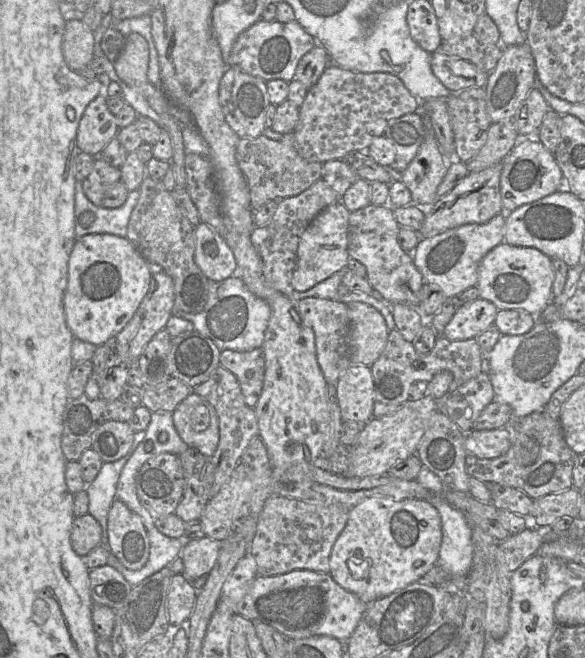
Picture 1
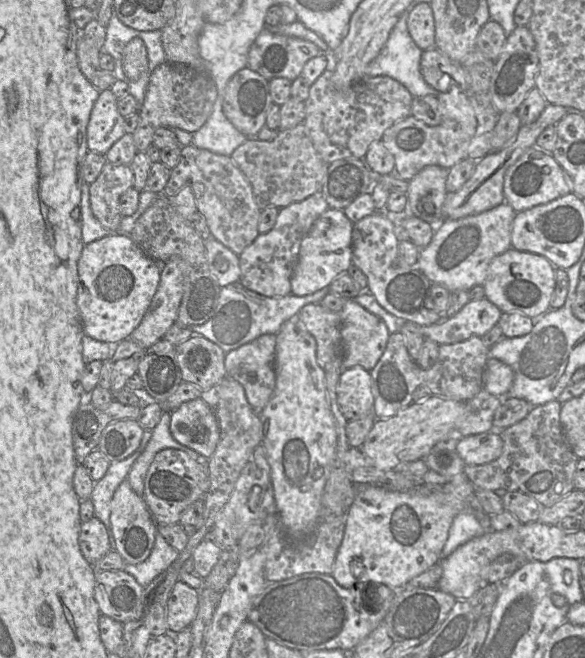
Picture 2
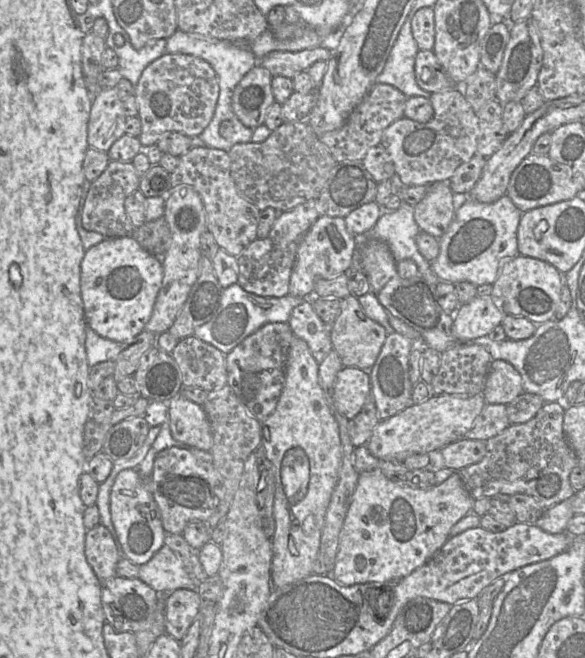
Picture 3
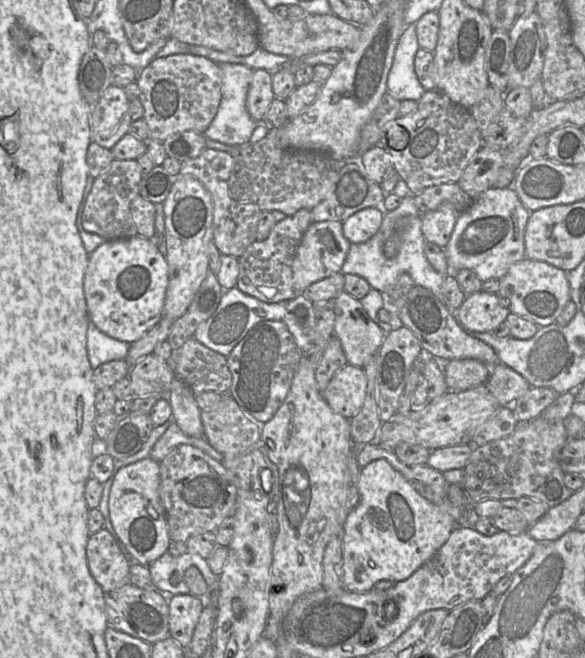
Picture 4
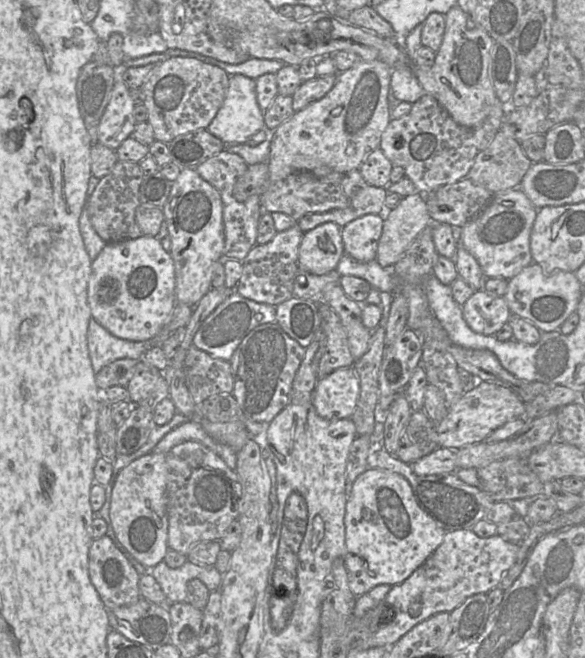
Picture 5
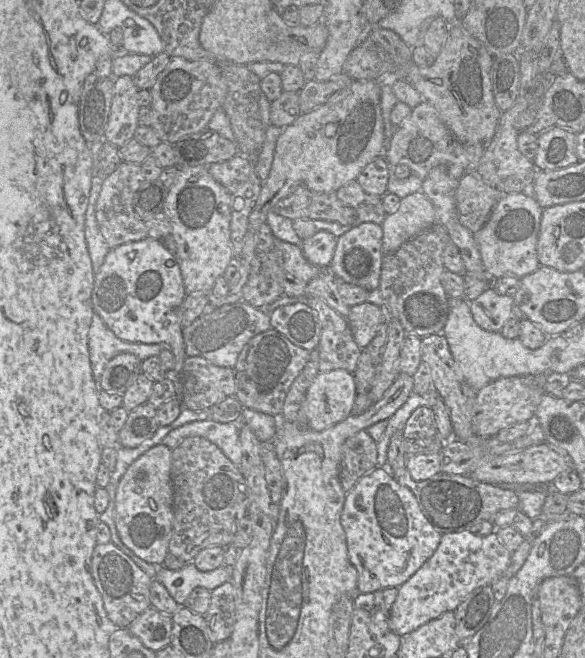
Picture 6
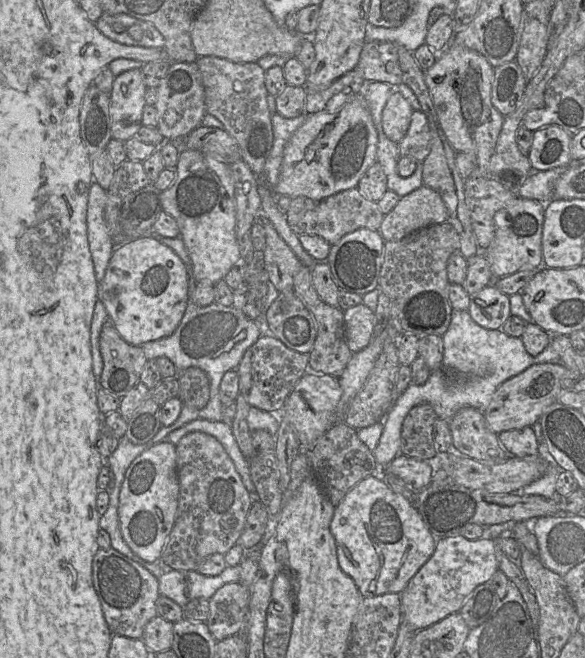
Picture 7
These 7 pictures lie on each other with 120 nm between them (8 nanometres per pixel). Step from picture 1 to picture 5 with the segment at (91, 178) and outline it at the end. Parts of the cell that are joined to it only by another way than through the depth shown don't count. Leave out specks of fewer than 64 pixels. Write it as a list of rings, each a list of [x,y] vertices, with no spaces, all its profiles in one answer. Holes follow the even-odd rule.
[[[118,160],[110,173],[99,180],[90,200],[89,217],[93,228],[106,243],[136,239],[143,235],[135,220],[143,178],[139,163]]]

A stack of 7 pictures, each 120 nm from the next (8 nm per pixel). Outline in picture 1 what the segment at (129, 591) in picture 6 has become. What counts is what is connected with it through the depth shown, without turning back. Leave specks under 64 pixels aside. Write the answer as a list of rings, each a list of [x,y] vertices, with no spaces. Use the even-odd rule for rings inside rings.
[[[89,513],[75,517],[71,533],[74,551],[83,557],[101,544],[104,544],[102,529],[95,517]]]

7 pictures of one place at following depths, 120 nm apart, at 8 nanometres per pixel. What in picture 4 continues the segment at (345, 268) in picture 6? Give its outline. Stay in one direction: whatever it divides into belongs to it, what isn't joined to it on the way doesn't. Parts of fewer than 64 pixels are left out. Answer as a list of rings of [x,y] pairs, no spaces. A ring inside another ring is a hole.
[[[376,207],[358,211],[343,222],[343,235],[351,244],[364,243],[376,234],[382,218]]]

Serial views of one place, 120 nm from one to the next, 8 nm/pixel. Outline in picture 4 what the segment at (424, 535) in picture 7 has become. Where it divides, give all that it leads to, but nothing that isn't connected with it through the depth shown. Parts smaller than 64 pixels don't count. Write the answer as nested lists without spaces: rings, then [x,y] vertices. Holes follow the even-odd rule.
[[[378,459],[372,461],[365,467],[361,468],[358,479],[359,502],[348,514],[343,528],[342,537],[342,569],[343,569],[343,586],[346,590],[355,593],[368,592],[374,588],[375,584],[382,580],[391,582],[404,581],[409,578],[419,567],[431,559],[442,545],[448,540],[452,530],[461,523],[462,519],[472,513],[472,503],[461,485],[450,484],[445,499],[440,504],[433,504],[423,498],[404,478],[402,474],[397,472],[386,460]]]

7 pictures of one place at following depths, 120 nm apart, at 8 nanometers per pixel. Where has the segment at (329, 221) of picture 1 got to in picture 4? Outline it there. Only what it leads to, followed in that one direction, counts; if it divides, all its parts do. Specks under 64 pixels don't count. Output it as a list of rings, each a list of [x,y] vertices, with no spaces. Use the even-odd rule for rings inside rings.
[[[313,222],[304,233],[292,264],[293,287],[301,294],[311,284],[341,272],[351,243],[343,235],[342,222]]]

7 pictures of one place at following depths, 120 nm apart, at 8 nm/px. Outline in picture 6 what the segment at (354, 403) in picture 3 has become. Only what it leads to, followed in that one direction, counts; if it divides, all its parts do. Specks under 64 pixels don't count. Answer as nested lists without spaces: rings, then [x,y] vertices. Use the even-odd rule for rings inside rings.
[[[345,370],[319,373],[306,393],[306,425],[324,431],[343,421],[351,415],[356,395],[353,373]]]

